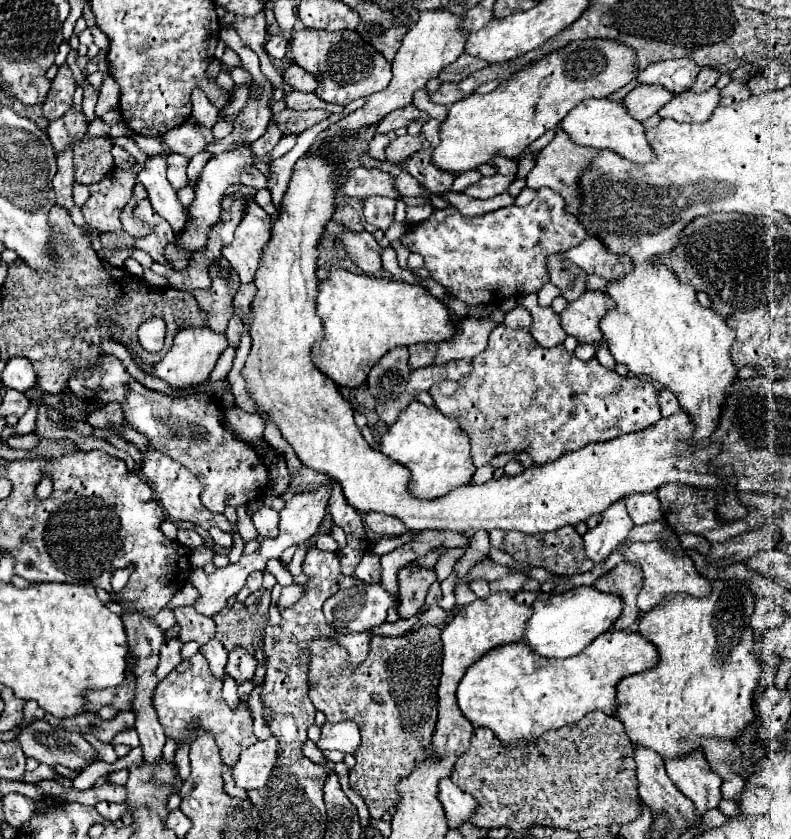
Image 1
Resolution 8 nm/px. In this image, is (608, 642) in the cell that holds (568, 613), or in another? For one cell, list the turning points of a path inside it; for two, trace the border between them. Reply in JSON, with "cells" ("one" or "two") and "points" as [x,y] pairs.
{"cells":"two","points":[[565,660],[566,658],[577,656],[581,651],[584,651],[594,640],[597,640],[600,634],[603,634],[604,632],[613,629]]}

